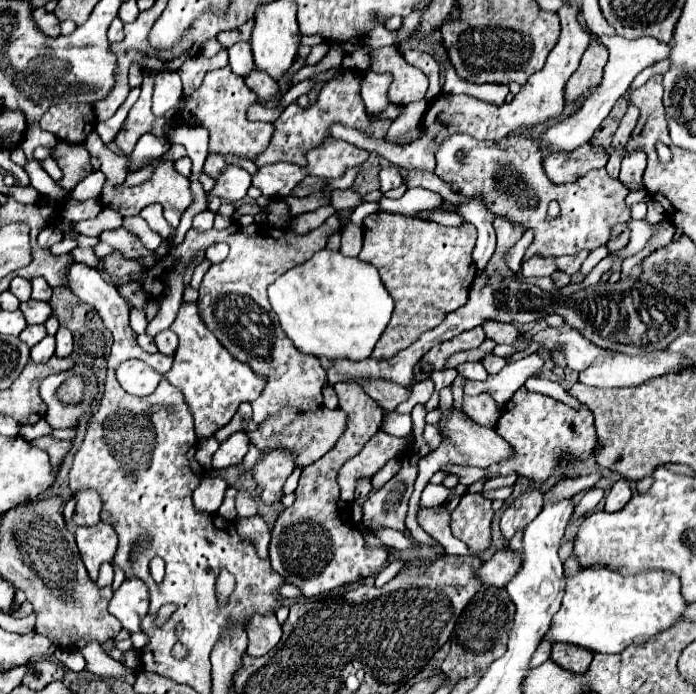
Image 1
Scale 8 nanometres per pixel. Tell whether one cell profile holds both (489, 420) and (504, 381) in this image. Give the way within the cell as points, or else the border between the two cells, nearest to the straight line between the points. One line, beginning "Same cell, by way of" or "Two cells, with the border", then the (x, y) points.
Two cells, with the border (464, 396), (478, 396), (479, 394), (487, 393), (498, 404), (498, 411), (501, 414)

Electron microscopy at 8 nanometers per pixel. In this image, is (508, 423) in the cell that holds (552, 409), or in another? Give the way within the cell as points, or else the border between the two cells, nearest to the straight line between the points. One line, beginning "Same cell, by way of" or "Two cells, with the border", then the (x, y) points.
Same cell, by way of (540, 435)

